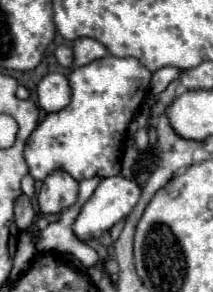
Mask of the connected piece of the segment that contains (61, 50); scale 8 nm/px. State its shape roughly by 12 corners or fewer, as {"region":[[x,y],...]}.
{"region":[[58,45],[54,55],[62,67],[72,65],[72,49]]}

